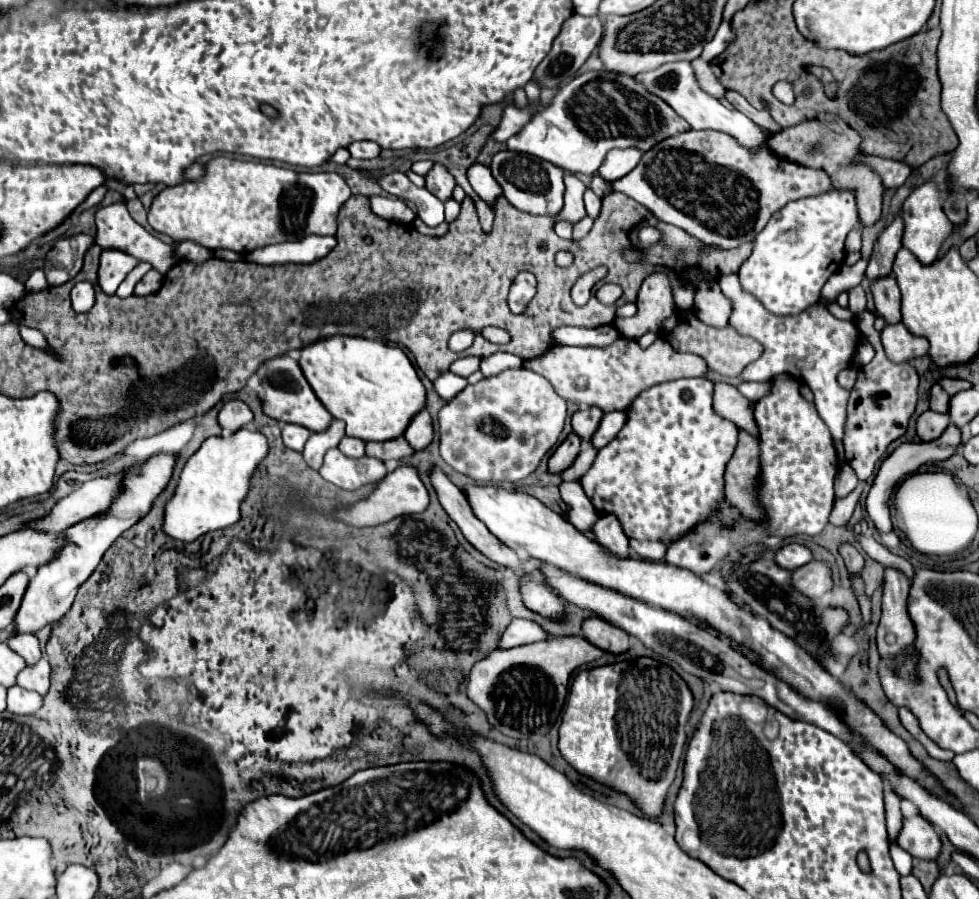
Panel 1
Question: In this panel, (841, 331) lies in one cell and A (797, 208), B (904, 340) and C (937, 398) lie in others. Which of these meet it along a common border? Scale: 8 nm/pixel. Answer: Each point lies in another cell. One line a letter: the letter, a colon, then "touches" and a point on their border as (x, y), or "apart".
A: touches (764, 305)
B: apart
C: apart

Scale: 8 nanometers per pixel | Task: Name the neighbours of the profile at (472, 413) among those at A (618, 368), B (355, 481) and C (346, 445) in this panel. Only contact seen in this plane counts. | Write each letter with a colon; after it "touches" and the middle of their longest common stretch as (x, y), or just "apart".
A: touches (547, 379)
B: apart
C: apart

